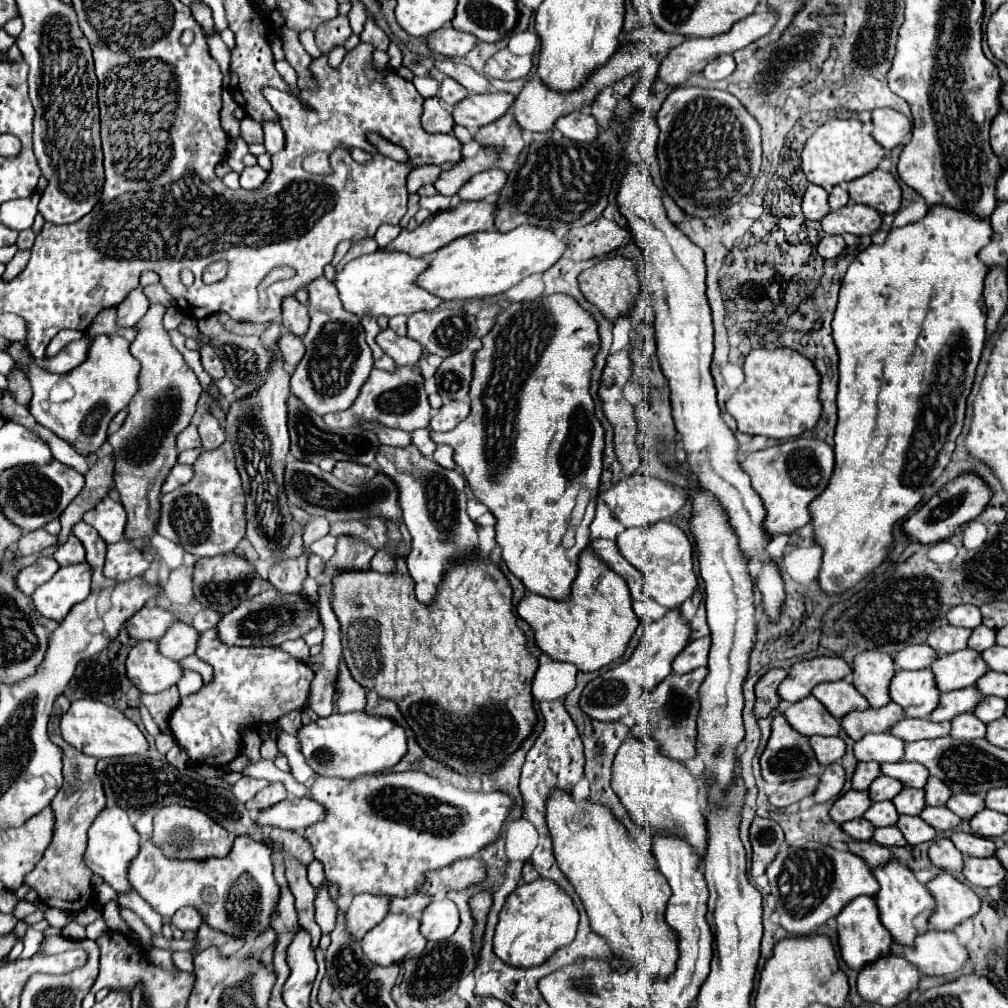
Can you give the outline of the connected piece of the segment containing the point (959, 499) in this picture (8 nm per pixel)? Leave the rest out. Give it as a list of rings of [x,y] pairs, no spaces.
[[[963,474],[943,486],[929,502],[925,502],[917,512],[913,512],[903,524],[901,530],[909,540],[919,544],[935,544],[941,540],[949,540],[963,524],[975,520],[989,502],[989,488],[975,474]]]

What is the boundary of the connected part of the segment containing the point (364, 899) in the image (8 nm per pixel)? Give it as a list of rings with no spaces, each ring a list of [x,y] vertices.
[[[357,894],[347,908],[347,928],[349,932],[361,940],[373,926],[377,926],[389,912],[391,896],[375,896],[375,894]]]

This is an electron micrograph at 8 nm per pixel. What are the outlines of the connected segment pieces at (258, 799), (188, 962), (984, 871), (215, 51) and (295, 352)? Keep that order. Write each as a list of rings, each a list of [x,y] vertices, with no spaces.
[[[271,784],[269,788],[261,790],[253,800],[249,800],[245,806],[247,806],[247,810],[251,810],[251,812],[261,812],[261,810],[265,810],[265,808],[269,808],[269,806],[275,806],[277,802],[281,802],[281,800],[285,800],[285,798],[287,798],[285,786],[283,786],[283,784]]]
[[[173,952],[172,959],[174,964],[182,971],[193,972],[193,958],[191,960],[191,955],[182,952]]]
[[[991,856],[991,858],[965,858],[963,876],[973,886],[991,888],[1003,880],[1005,868],[1001,866],[1001,862],[995,856]]]
[[[213,30],[211,34],[209,34],[209,38],[207,38],[207,44],[209,44],[209,52],[211,52],[211,56],[219,62],[219,66],[221,66],[221,72],[223,72],[223,88],[230,88],[230,51],[227,50],[227,46],[225,46],[225,42],[221,40],[221,36],[219,36],[219,30]]]
[[[283,334],[283,338],[277,342],[279,344],[279,350],[283,354],[283,360],[287,366],[291,366],[291,370],[301,362],[303,354],[305,354],[305,346],[303,346],[303,340],[299,336],[293,336],[293,334]]]

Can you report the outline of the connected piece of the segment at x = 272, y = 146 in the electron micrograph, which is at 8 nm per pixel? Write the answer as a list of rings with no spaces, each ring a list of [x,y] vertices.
[[[273,120],[263,122],[263,134],[265,134],[265,148],[269,154],[275,154],[285,146],[285,134],[279,122],[273,122]]]

